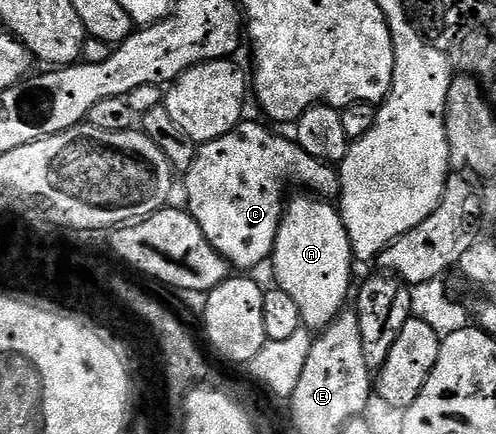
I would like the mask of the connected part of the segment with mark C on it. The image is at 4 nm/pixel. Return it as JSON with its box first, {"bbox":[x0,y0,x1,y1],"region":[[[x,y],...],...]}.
{"bbox":[184,122,341,269],"region":[[[242,122],[235,130],[200,145],[195,162],[184,177],[185,188],[189,191],[187,211],[195,218],[211,246],[234,269],[257,268],[273,255],[283,217],[281,191],[288,184],[306,184],[310,193],[321,198],[337,198],[341,194],[341,174],[332,164],[325,164],[319,158],[311,158],[292,139],[284,140],[261,124]]]}

